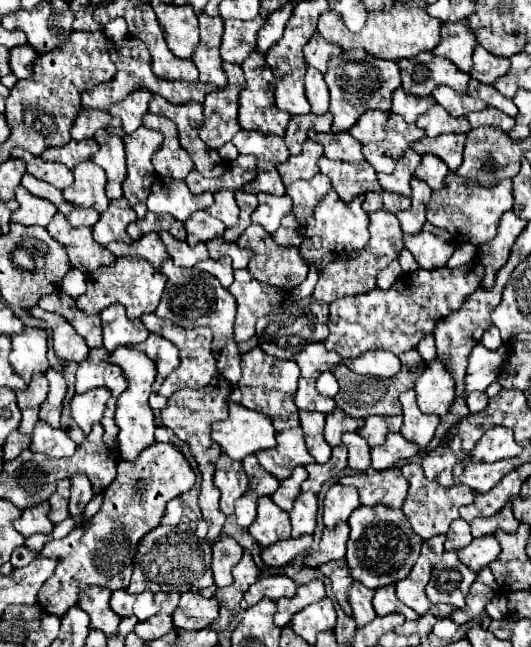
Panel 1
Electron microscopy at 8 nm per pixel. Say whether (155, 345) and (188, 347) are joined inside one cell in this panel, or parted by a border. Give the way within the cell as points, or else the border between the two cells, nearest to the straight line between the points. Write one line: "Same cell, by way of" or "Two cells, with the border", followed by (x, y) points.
Two cells, with the border (150, 333), (160, 334), (167, 340), (170, 340), (179, 349), (180, 356), (179, 366), (165, 378), (158, 392)

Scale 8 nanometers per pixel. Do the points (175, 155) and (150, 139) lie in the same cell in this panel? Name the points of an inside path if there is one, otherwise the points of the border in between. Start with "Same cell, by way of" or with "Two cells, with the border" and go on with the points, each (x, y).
Two cells, with the border (142, 125), (157, 130), (157, 132), (163, 135), (160, 148), (153, 154), (152, 159), (152, 165), (157, 176)

